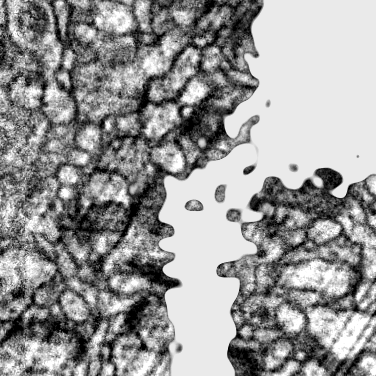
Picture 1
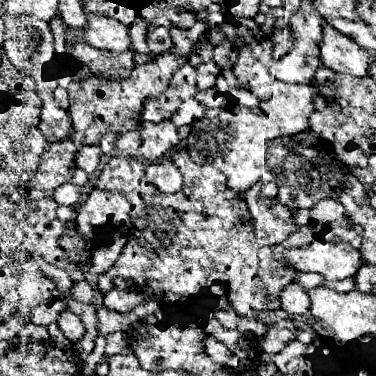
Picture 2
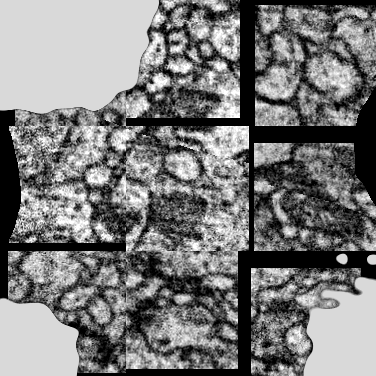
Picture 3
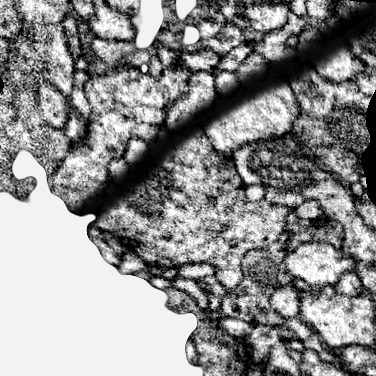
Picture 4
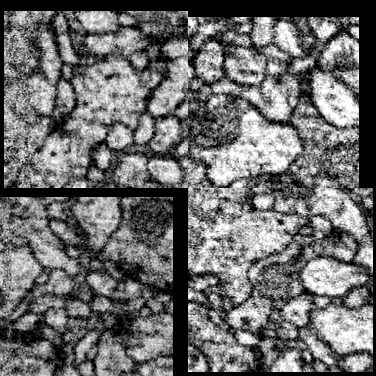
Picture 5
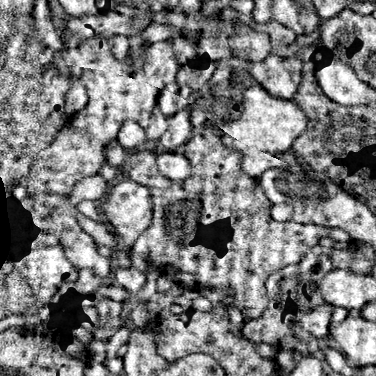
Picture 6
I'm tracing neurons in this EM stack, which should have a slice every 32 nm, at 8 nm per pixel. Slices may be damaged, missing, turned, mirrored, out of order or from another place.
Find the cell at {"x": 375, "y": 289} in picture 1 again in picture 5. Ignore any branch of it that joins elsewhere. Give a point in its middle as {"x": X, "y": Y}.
{"x": 359, "y": 297}

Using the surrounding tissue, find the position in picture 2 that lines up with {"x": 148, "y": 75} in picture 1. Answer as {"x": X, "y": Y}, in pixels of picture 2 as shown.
{"x": 145, "y": 94}

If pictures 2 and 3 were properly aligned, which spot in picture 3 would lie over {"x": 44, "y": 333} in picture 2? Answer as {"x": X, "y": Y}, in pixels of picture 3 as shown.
{"x": 73, "y": 317}

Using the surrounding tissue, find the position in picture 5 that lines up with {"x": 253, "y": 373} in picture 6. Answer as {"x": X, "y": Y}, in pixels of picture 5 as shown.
{"x": 235, "y": 362}

